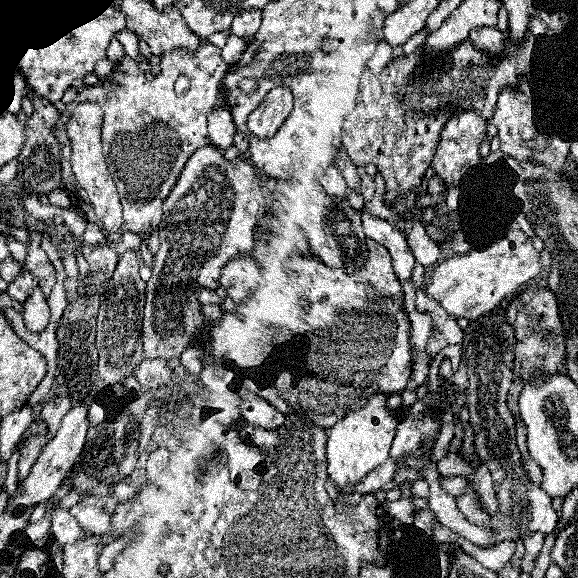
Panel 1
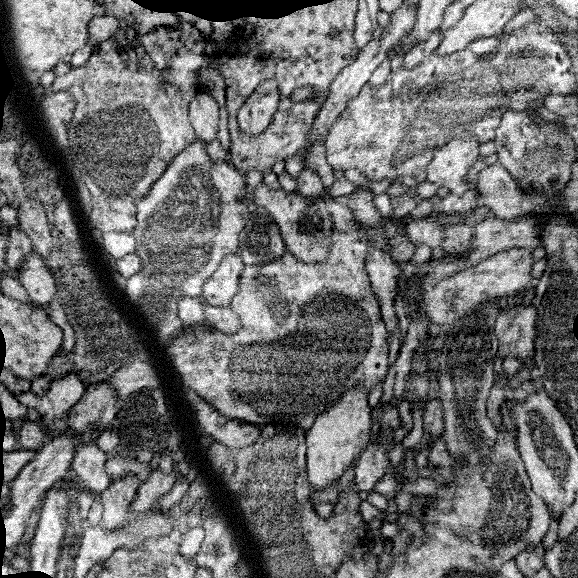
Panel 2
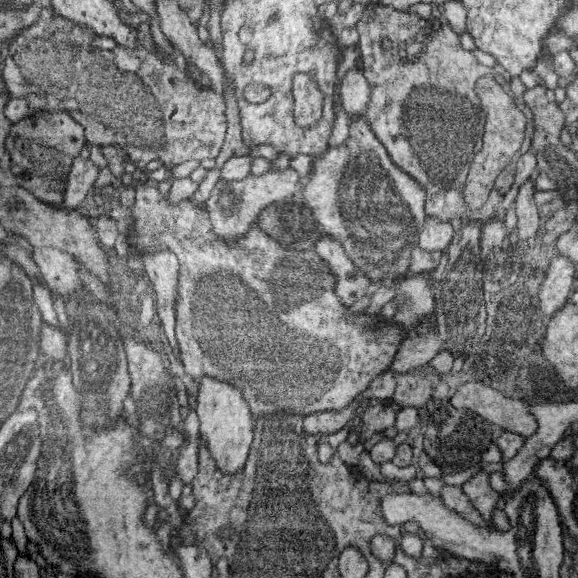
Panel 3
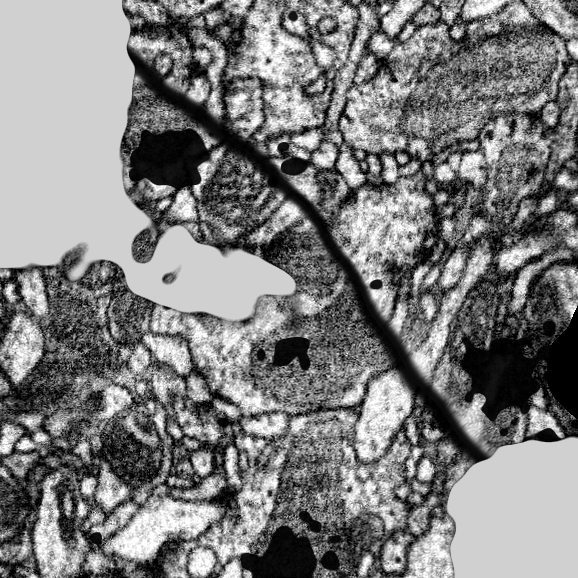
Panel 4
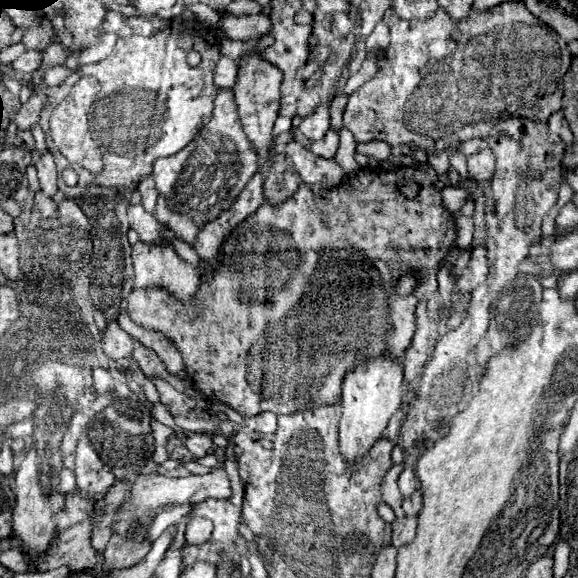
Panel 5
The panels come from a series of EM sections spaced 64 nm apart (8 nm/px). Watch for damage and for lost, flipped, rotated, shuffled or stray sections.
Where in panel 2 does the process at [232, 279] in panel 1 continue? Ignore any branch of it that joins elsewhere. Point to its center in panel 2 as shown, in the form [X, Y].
[224, 285]

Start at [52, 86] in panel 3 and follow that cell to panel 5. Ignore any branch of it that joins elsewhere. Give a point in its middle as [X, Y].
[428, 93]

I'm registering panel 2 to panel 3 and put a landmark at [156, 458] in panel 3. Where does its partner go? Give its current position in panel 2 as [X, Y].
[404, 460]

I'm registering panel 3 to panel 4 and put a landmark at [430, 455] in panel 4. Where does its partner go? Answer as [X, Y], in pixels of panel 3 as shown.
[173, 465]

